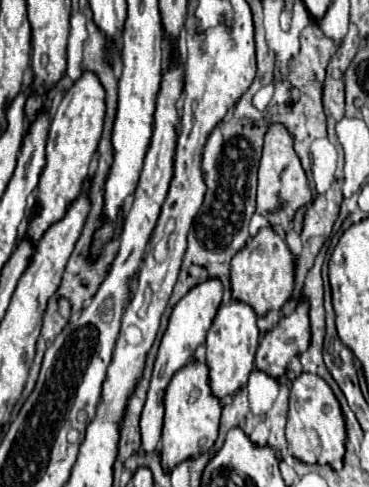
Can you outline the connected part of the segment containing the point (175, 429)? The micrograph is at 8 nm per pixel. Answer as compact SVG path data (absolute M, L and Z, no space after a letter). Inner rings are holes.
M191 359L185 367L181 367L165 393L165 425L163 425L163 465L173 469L179 461L207 451L215 439L221 417L221 401L211 391L209 367L205 361Z

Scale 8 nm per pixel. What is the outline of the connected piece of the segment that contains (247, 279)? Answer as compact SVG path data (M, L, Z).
M263 227L259 233L231 259L231 291L237 301L243 301L255 309L257 315L265 315L271 309L281 309L291 297L295 283L295 259L285 239L275 233L273 227Z

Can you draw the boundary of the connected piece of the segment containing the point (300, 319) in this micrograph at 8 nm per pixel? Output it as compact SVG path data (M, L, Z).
M301 299L291 315L281 315L279 323L267 331L257 349L257 369L279 379L293 355L303 353L311 341L309 325L309 301Z

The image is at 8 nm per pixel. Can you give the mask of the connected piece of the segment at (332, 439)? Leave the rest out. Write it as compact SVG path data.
M301 373L289 393L289 419L287 419L287 441L291 455L305 463L329 463L339 469L345 449L345 421L341 407L331 387L313 373Z

